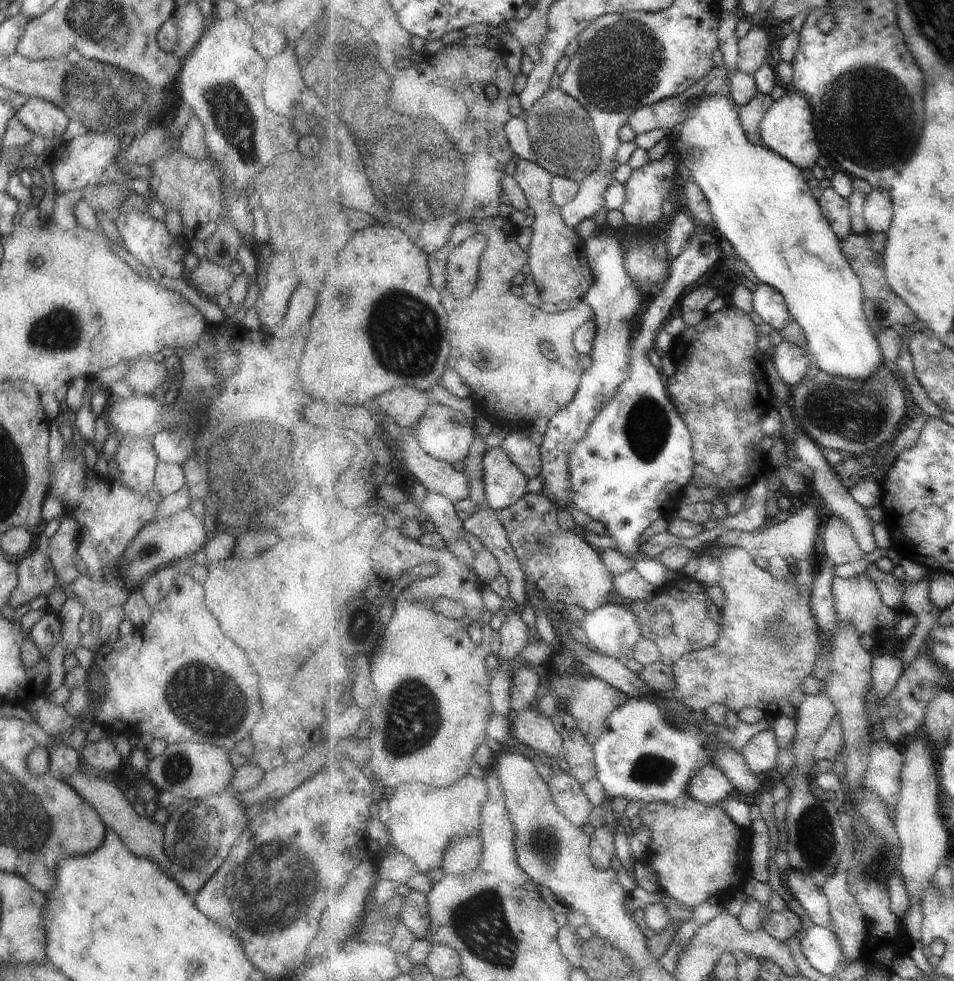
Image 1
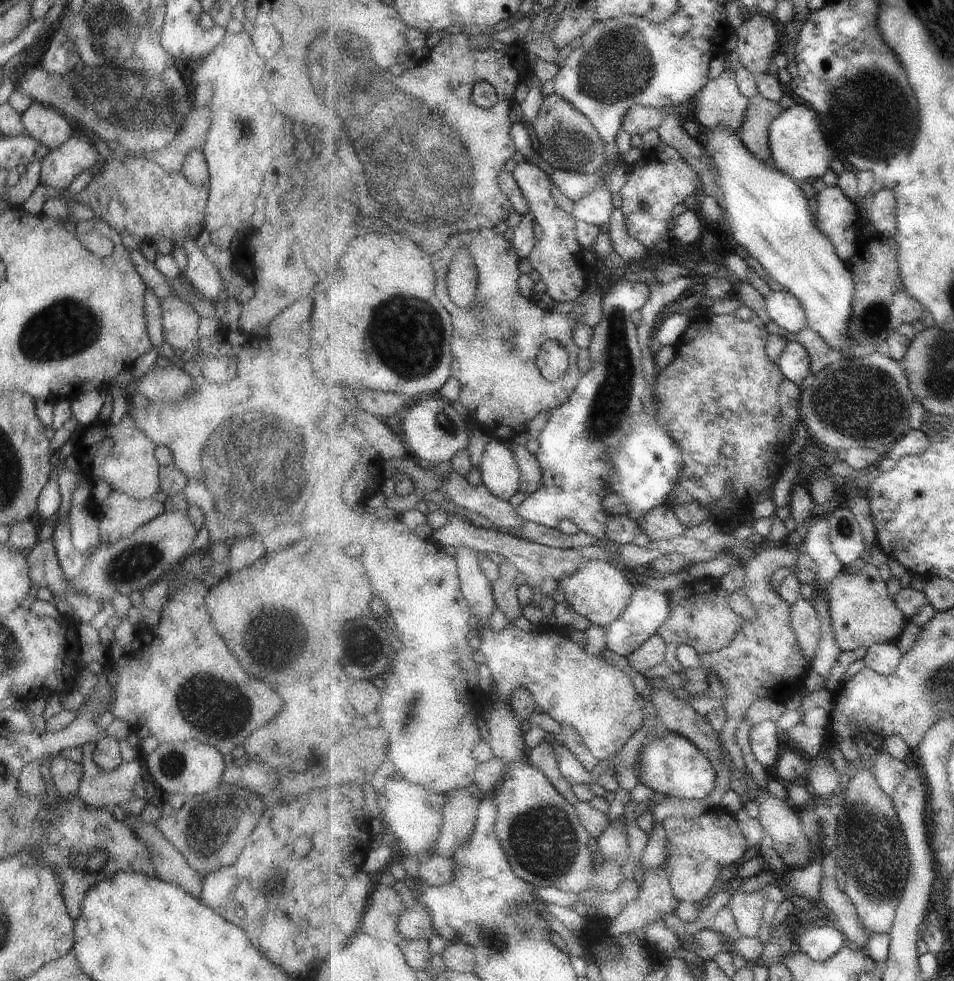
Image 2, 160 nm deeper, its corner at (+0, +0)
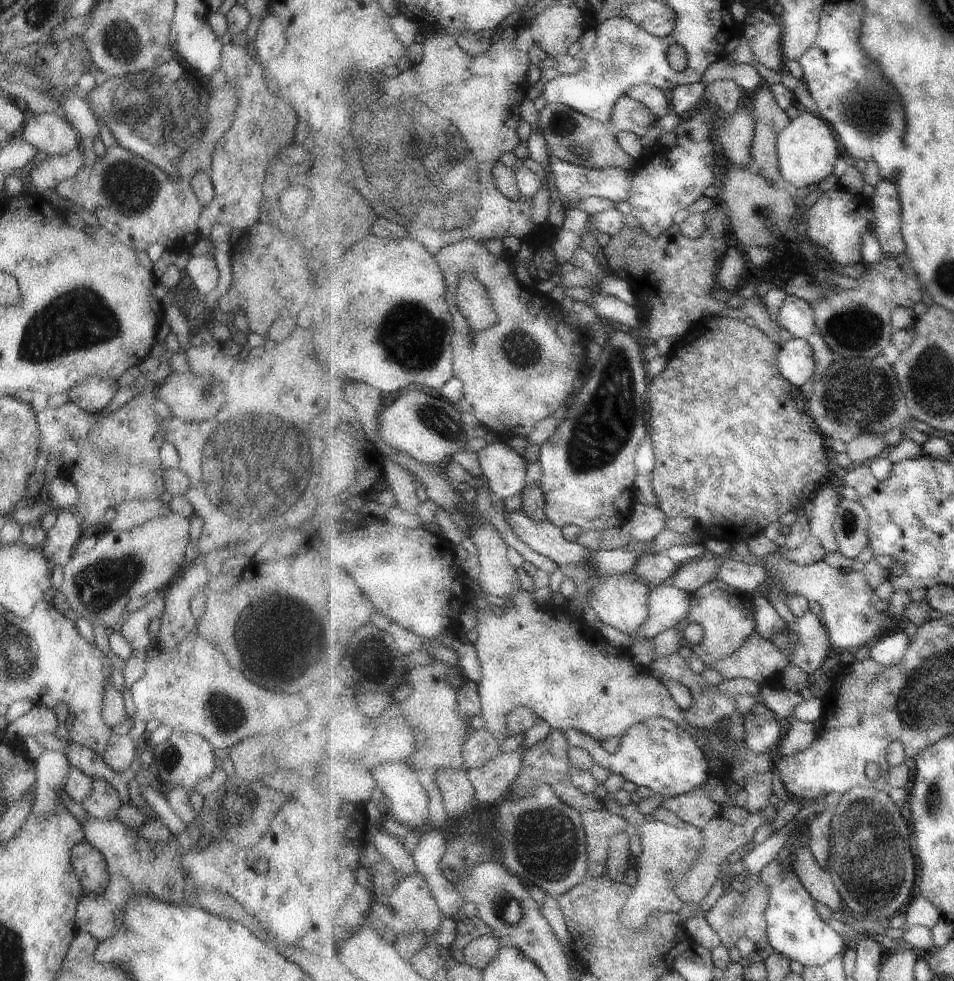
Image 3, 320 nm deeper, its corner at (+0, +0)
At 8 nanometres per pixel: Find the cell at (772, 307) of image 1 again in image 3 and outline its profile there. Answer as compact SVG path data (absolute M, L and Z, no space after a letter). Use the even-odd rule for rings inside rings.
M789 295L781 308L781 314L779 314L777 325L780 328L785 328L794 338L807 339L811 334L817 331L815 310L807 300Z

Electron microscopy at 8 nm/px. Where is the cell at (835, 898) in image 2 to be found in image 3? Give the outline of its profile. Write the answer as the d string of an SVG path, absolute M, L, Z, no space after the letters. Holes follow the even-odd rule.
M827 807L823 812L817 814L809 826L809 846L815 859L821 862L822 867L827 871L829 858L831 858L831 822L833 822L833 807Z

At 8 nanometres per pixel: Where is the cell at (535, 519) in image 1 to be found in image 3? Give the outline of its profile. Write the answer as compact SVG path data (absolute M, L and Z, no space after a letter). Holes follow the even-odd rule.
M618 575L597 577L598 582L591 588L586 605L591 605L603 624L610 625L627 635L635 634L647 622L651 587L643 584L641 580L633 580L631 576L625 578L626 575L620 575L619 579L618 577Z

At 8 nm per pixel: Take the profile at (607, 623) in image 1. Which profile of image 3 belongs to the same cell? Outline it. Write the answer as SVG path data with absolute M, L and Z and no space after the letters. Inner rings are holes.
M671 583L651 588L647 622L639 628L639 632L628 636L634 643L642 639L653 640L667 630L676 629L677 624L686 620L691 613L691 604L693 595Z

